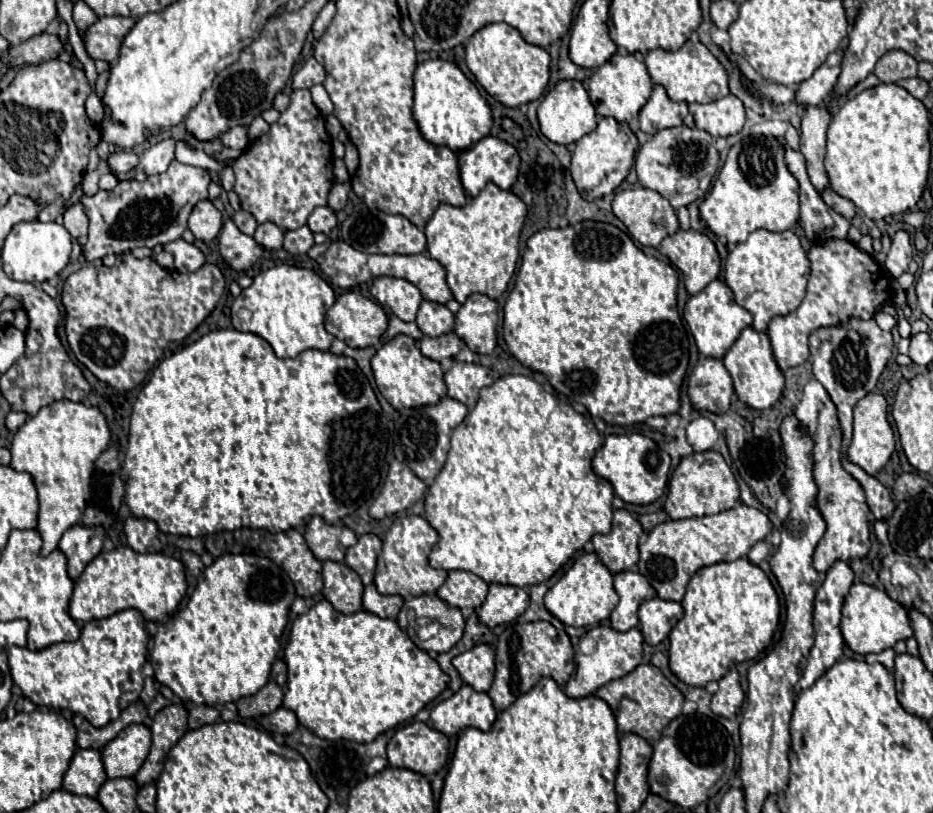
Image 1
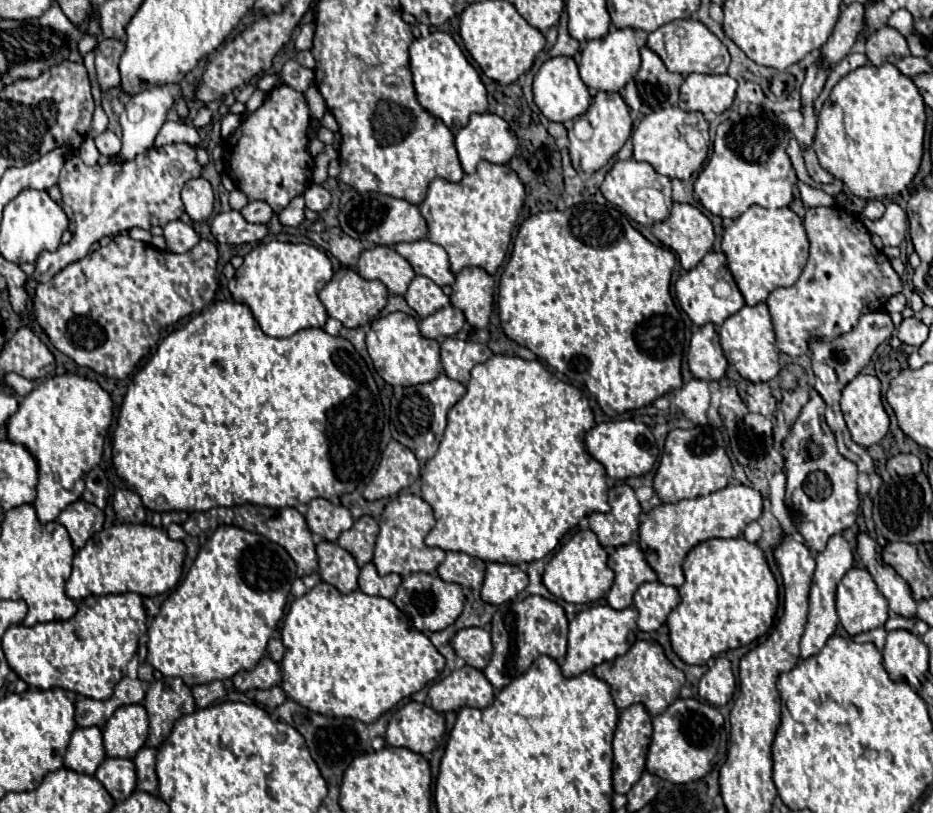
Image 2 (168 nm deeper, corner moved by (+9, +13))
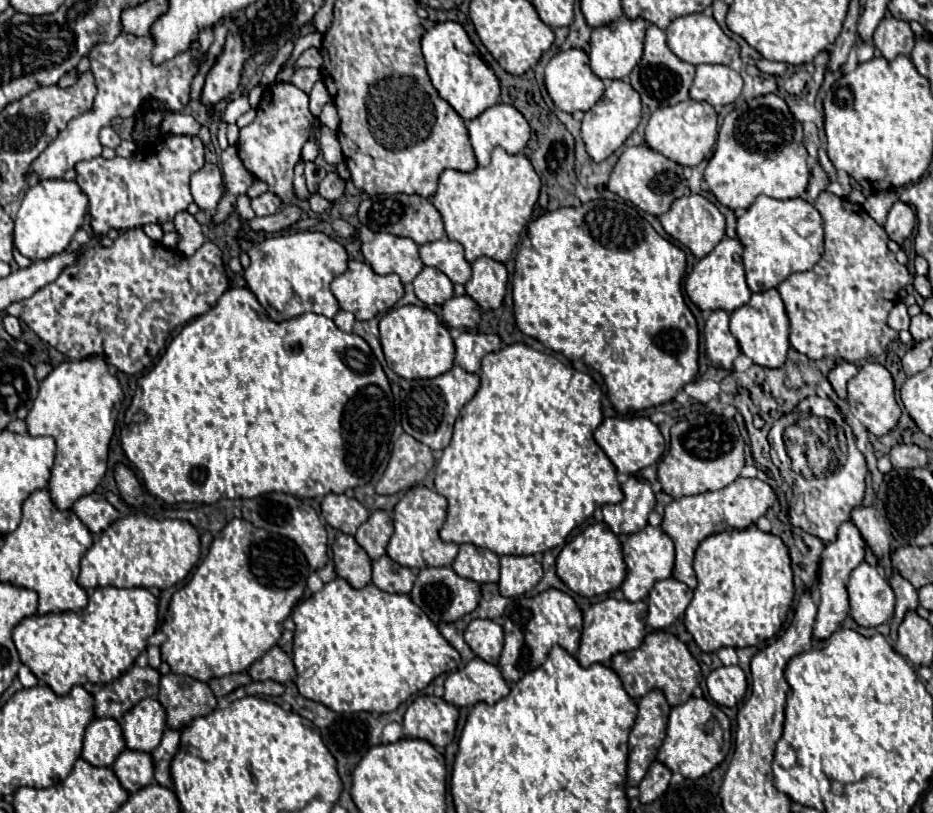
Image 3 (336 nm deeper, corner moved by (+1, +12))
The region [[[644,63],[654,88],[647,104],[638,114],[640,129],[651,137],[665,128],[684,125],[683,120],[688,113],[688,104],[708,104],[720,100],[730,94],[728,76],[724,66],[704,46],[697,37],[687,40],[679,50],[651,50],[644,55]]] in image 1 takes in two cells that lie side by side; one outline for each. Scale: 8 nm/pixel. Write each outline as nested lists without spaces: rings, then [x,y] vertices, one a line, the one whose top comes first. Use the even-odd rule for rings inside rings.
[[[697,37],[687,40],[679,50],[651,50],[644,55],[644,63],[653,85],[663,86],[672,102],[708,104],[730,94],[728,76],[724,66]]]
[[[654,85],[651,97],[638,114],[640,129],[651,137],[665,128],[684,125],[686,102],[672,102],[663,86]]]

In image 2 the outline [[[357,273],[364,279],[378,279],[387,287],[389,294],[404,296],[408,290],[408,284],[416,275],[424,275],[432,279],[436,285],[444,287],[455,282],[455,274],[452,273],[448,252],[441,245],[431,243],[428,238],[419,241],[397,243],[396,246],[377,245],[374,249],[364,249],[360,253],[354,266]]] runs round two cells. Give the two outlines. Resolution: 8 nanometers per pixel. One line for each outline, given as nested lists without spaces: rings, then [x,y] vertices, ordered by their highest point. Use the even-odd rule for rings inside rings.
[[[428,238],[419,241],[397,243],[393,249],[412,265],[416,275],[432,279],[436,285],[444,287],[455,282],[448,252],[441,245],[431,243]]]
[[[377,245],[374,249],[364,249],[354,268],[364,279],[378,279],[384,283],[389,294],[401,296],[416,276],[412,265],[393,246]]]

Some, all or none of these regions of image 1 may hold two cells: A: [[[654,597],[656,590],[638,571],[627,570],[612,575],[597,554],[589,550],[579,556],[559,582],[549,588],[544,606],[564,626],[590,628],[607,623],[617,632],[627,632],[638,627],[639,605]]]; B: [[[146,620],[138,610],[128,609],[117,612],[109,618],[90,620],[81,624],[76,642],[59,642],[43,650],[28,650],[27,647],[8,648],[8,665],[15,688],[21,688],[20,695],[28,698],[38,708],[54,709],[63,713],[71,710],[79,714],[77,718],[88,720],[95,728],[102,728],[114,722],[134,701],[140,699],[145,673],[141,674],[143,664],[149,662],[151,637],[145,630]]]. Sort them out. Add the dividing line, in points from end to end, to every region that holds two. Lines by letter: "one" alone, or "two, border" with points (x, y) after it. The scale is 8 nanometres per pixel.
A: two, border (614, 575), (612, 586), (618, 600), (608, 615), (607, 622)
B: one

